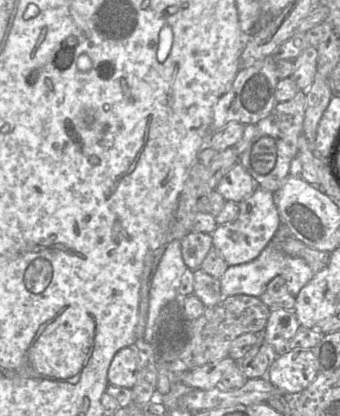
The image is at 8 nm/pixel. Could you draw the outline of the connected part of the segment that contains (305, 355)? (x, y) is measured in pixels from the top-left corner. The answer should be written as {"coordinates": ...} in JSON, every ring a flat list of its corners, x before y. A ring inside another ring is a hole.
{"coordinates":[[310,349,289,350,275,358,267,371,267,380,285,396,306,389,318,375,318,362]]}

